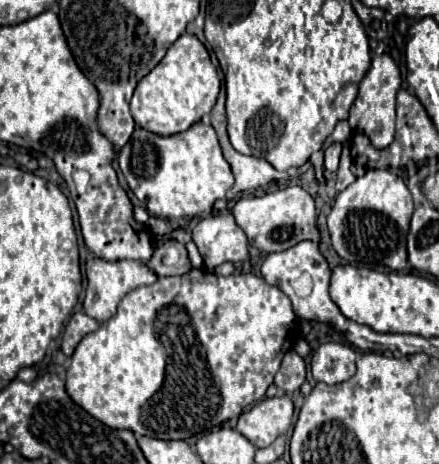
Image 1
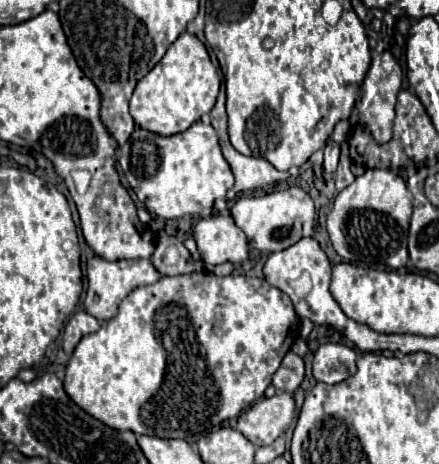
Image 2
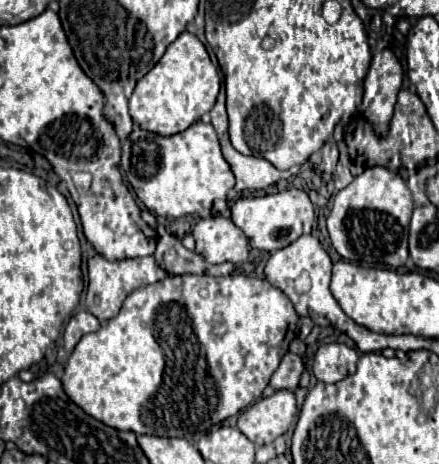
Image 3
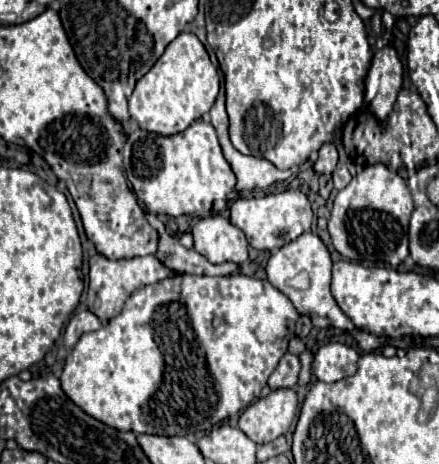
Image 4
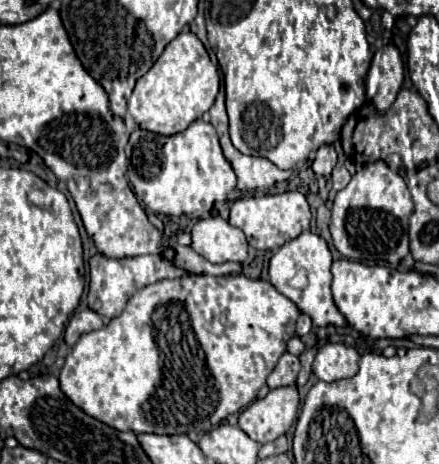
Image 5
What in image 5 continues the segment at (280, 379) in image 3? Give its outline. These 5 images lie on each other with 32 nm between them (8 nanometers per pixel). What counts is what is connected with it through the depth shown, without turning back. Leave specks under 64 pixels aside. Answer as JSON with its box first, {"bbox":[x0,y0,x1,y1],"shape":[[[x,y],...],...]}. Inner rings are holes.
{"bbox":[268,352,300,388],"shape":[[[284,352],[276,364],[276,368],[272,370],[272,374],[268,376],[268,386],[270,388],[280,388],[280,386],[292,386],[296,384],[296,376],[300,372],[300,360],[298,356]]]}

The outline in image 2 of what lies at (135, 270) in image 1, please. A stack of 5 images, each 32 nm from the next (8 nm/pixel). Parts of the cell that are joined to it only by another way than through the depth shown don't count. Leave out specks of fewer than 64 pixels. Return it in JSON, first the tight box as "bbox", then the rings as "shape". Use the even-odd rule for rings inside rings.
{"bbox":[86,256,162,322],"shape":[[[94,256],[88,260],[88,292],[86,292],[86,312],[96,316],[100,322],[106,322],[110,318],[116,316],[120,302],[138,286],[146,286],[146,284],[154,284],[156,280],[160,280],[162,274],[154,268],[150,258],[138,258],[138,260],[116,260],[116,262],[108,262],[100,256]]]}

